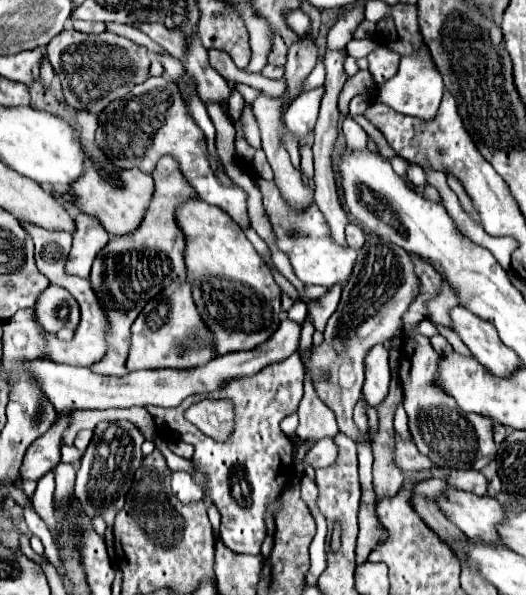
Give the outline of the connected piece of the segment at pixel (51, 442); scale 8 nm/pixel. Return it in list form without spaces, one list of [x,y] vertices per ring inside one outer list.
[[[70,418],[58,420],[50,432],[46,432],[38,442],[32,442],[30,450],[26,450],[26,458],[22,462],[20,474],[22,480],[38,480],[48,470],[60,464],[60,444],[62,444],[62,432],[66,430]]]

